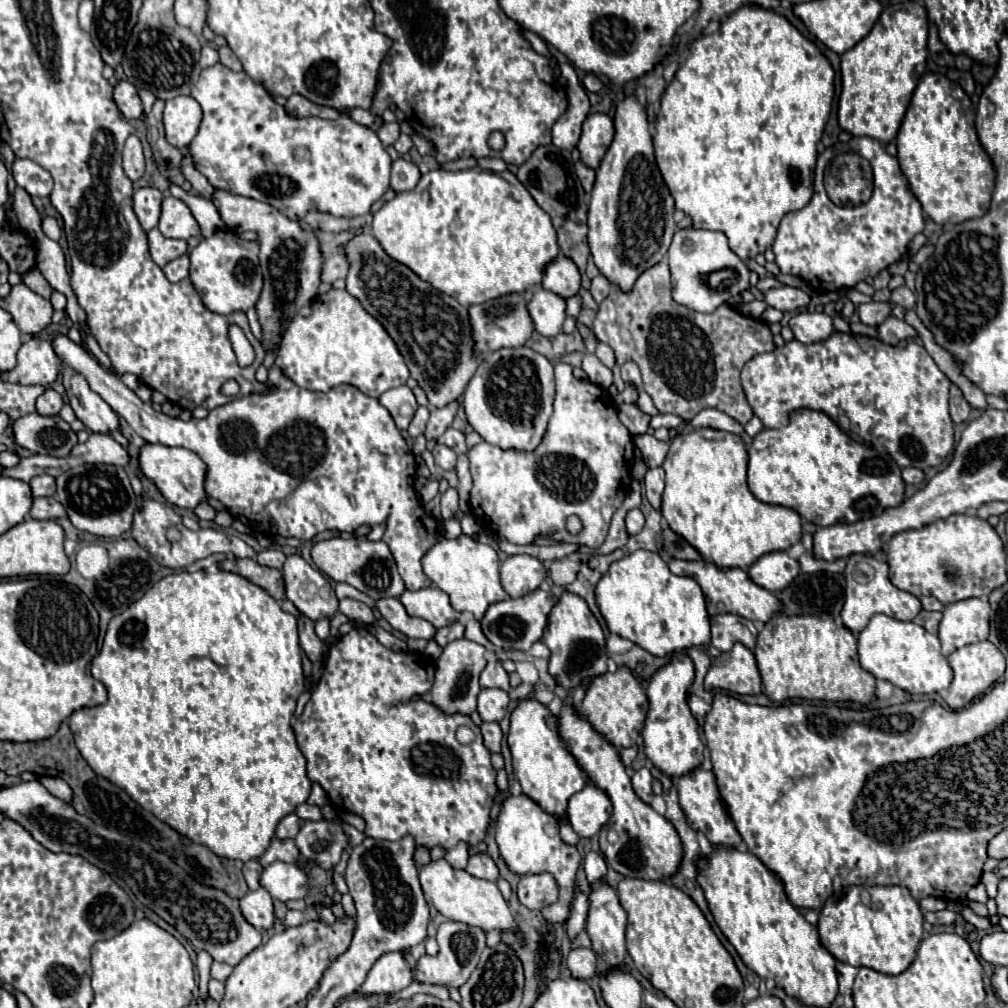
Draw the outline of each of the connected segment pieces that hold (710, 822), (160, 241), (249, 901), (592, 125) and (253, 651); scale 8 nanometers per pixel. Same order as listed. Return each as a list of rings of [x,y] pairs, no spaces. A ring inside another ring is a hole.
[[[697,767],[693,773],[679,779],[677,791],[679,791],[679,803],[683,807],[683,813],[687,815],[687,823],[691,823],[691,827],[695,827],[695,831],[705,833],[713,847],[739,847],[739,843],[743,839],[741,839],[739,831],[735,829],[735,825],[723,805],[723,799],[715,785],[715,775],[711,771]]]
[[[151,229],[149,233],[149,249],[151,249],[151,259],[159,265],[165,267],[169,261],[181,257],[187,253],[187,243],[181,239],[167,239],[161,235],[159,229]]]
[[[259,887],[257,891],[249,891],[239,901],[241,913],[255,929],[271,929],[273,927],[273,901],[267,889]]]
[[[603,113],[589,115],[583,123],[583,135],[577,145],[577,149],[581,151],[581,161],[587,167],[597,169],[603,155],[607,153],[607,147],[613,141],[613,135],[615,135],[615,125],[609,115]]]
[[[205,569],[195,573],[181,571],[163,577],[139,601],[135,601],[121,615],[115,615],[111,619],[101,653],[91,663],[91,673],[107,687],[109,699],[105,705],[79,709],[69,717],[69,727],[75,735],[75,745],[79,753],[83,755],[83,759],[87,759],[87,763],[97,775],[103,775],[105,779],[127,791],[127,795],[131,795],[131,799],[135,799],[135,803],[139,803],[145,811],[151,811],[157,819],[163,819],[163,823],[167,823],[193,843],[205,845],[215,855],[225,859],[257,859],[263,855],[263,851],[267,851],[275,835],[277,823],[285,815],[293,813],[299,803],[307,801],[311,793],[311,781],[307,777],[307,759],[299,751],[295,733],[291,729],[291,717],[299,695],[297,687],[299,681],[305,681],[301,669],[297,619],[291,613],[285,613],[267,591],[263,591],[249,579],[229,571],[209,573]]]

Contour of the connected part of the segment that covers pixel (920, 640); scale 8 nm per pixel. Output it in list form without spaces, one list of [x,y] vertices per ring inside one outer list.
[[[873,615],[859,635],[859,661],[865,671],[877,679],[885,679],[907,693],[937,693],[951,685],[953,671],[941,655],[939,637],[927,633],[921,625],[891,619],[889,615]]]

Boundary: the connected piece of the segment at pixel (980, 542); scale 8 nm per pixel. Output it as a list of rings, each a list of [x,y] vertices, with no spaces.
[[[951,515],[923,529],[897,533],[887,543],[889,579],[895,587],[915,595],[933,595],[943,605],[989,595],[1007,581],[1005,551],[995,529],[977,515]]]

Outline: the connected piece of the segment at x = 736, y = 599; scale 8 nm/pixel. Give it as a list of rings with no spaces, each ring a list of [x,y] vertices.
[[[673,559],[669,563],[669,569],[675,573],[675,575],[687,575],[691,579],[695,579],[699,583],[699,587],[703,589],[705,593],[705,599],[707,599],[707,611],[709,615],[719,615],[719,613],[733,613],[733,615],[739,615],[739,617],[745,617],[749,621],[769,621],[775,613],[779,613],[779,597],[769,593],[769,591],[763,591],[763,587],[755,587],[755,583],[751,583],[751,579],[747,579],[747,571],[745,569],[727,569],[727,571],[721,571],[717,569],[711,561],[705,561],[705,559],[697,559],[697,561],[679,561],[679,559]]]

